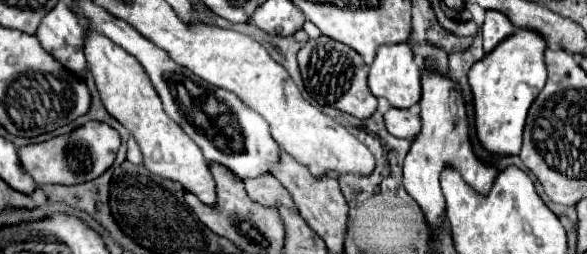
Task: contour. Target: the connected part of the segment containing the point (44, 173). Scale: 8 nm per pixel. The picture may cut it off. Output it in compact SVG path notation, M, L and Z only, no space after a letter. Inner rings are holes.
M91 121L69 135L61 135L43 143L25 145L19 149L19 159L23 169L39 183L39 185L79 185L103 175L115 161L121 137L105 123Z

